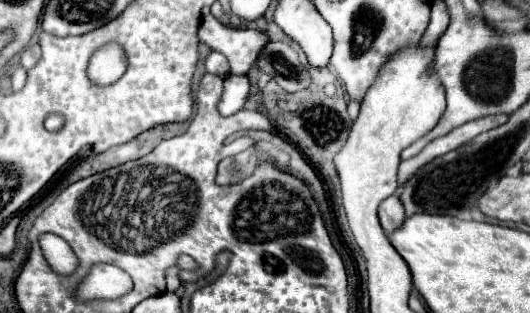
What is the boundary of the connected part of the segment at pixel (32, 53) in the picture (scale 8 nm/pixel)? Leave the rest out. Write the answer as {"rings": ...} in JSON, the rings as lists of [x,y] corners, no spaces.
{"rings":[[[30,46],[30,48],[26,48],[26,50],[22,52],[22,66],[24,66],[26,70],[34,68],[38,60],[40,60],[40,46]]]}

